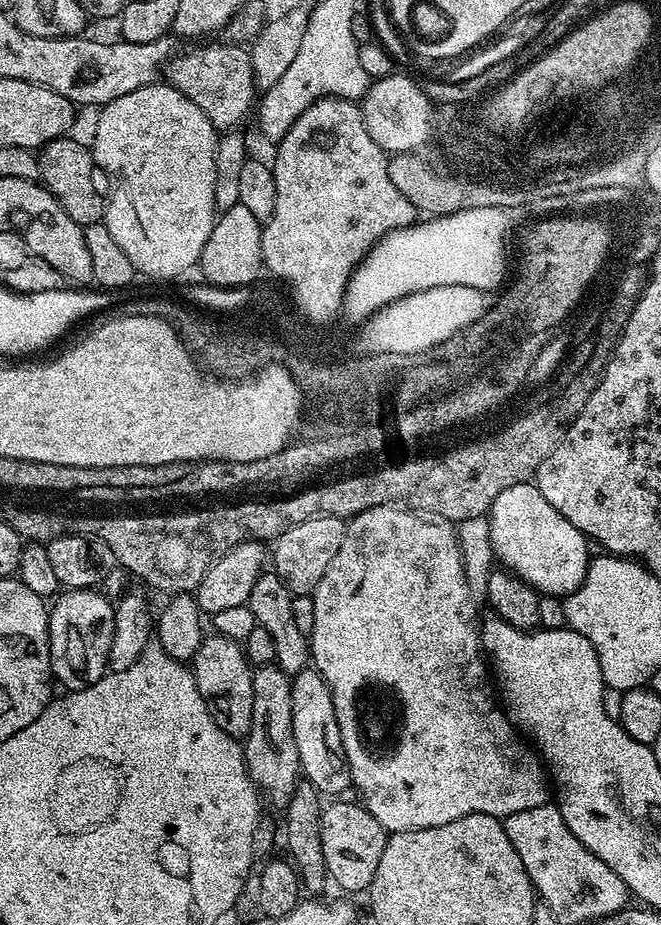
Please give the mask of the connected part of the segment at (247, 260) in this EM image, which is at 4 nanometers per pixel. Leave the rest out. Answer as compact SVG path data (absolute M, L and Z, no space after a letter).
M240 203L230 206L230 210L219 213L214 230L210 230L210 238L206 238L206 246L200 255L198 272L201 272L207 283L218 288L238 288L255 285L260 272L264 268L262 254L262 221L254 218L250 210Z

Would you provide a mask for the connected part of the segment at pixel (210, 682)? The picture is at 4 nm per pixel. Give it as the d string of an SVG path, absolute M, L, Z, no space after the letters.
M219 634L205 635L204 641L191 658L190 667L192 677L196 679L198 694L202 694L209 714L214 718L214 722L218 722L220 729L237 738L244 738L247 732L251 733L254 714L254 668L245 656L243 647L237 641Z

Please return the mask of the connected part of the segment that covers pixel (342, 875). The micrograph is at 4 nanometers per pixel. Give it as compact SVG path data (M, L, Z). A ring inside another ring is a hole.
M363 803L332 804L320 814L320 833L322 834L322 858L327 875L340 888L348 892L363 893L372 884L374 870L382 859L389 833L368 813Z

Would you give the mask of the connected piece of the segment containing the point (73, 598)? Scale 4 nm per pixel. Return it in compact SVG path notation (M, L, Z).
M74 588L55 597L48 614L48 637L50 638L50 666L52 675L65 685L65 689L77 692L89 688L94 682L103 678L108 668L108 658L112 655L112 639L114 638L114 622L116 609L113 601L108 601L100 590L91 588Z

